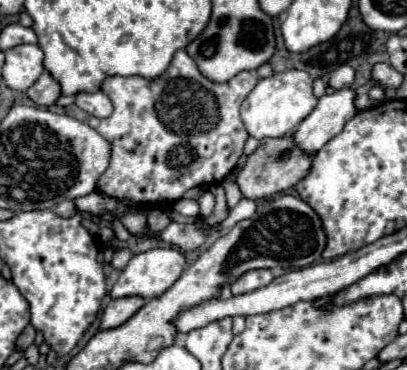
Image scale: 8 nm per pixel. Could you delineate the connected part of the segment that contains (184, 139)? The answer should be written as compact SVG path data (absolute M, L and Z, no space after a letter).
M185 49L173 55L171 65L157 79L107 77L101 83L101 91L111 99L113 113L107 119L91 117L87 121L111 145L109 169L105 169L97 181L99 193L115 199L129 199L139 205L169 205L179 201L191 187L221 183L233 171L243 153L245 139L249 137L239 117L239 107L255 85L257 75L251 71L243 71L225 83L205 79Z

